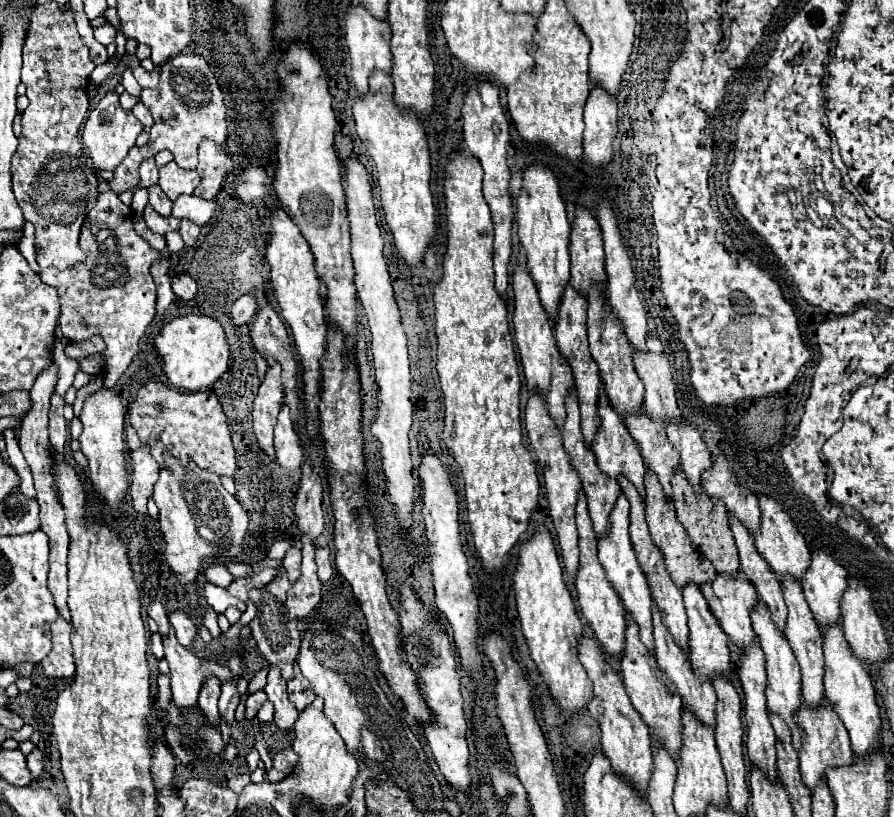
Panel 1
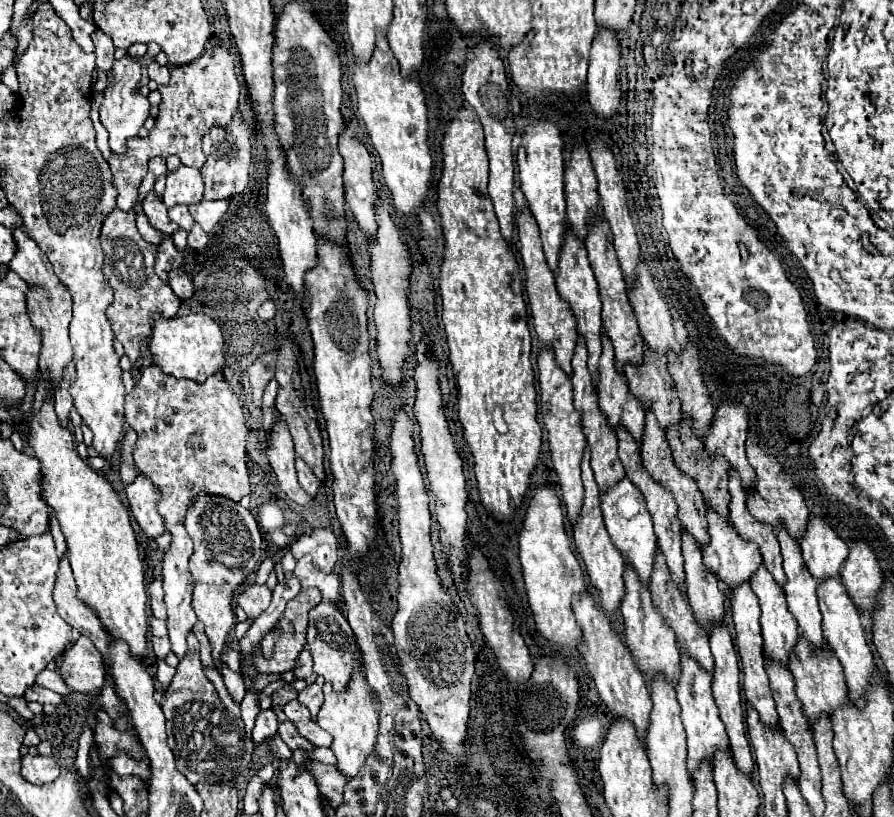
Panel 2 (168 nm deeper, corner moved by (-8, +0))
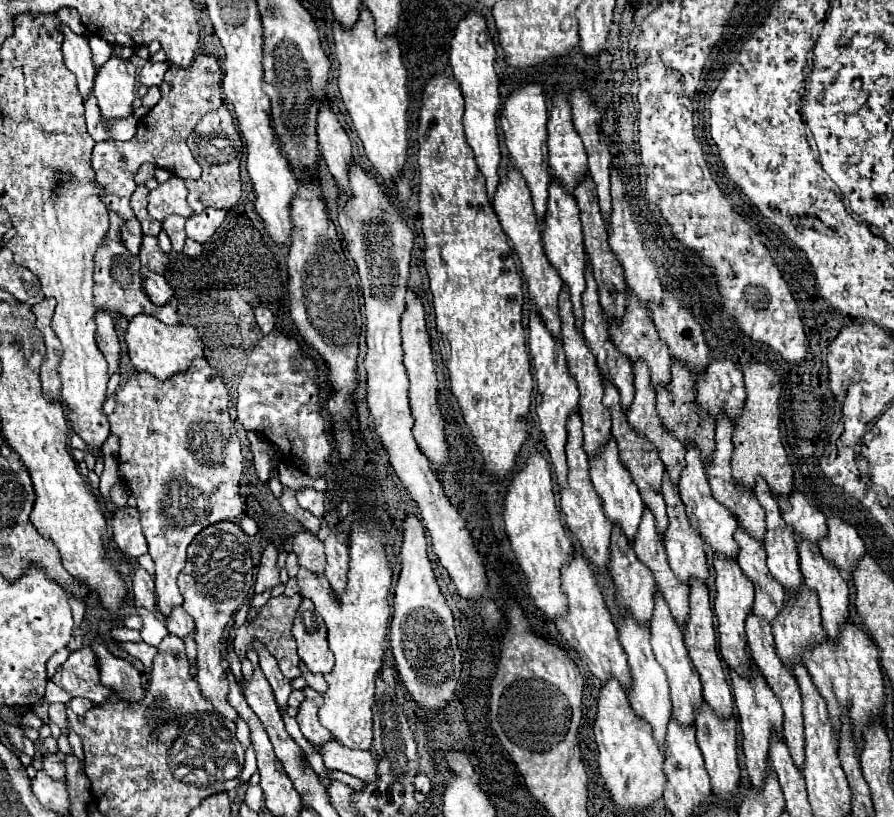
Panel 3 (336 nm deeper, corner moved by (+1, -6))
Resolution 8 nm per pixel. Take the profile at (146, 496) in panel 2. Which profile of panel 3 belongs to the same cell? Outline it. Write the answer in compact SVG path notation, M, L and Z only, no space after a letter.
M123 507L121 511L117 511L113 515L111 527L113 527L113 539L123 553L135 559L147 553L147 541L143 537L143 531L139 525L139 513L135 507L133 509Z

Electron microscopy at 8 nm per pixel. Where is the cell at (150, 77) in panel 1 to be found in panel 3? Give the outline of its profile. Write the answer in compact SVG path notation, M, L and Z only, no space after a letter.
M147 61L145 63L145 67L141 69L141 73L139 73L139 79L141 79L141 83L143 85L147 85L147 87L151 87L151 85L161 85L163 83L163 75L165 75L165 71L167 71L167 67L169 67L169 63L153 63L153 61Z

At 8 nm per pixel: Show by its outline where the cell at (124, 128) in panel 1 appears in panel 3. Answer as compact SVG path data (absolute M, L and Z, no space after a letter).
M111 57L95 77L93 93L105 119L121 119L133 113L135 65L121 57Z

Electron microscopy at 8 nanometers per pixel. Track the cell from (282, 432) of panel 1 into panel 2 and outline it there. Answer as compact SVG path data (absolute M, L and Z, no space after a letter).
M296 455L296 473L298 473L298 481L300 481L302 489L304 489L308 495L316 497L316 493L320 491L320 481L318 481L316 475L312 473L312 469L304 463L304 459L298 457L298 455Z

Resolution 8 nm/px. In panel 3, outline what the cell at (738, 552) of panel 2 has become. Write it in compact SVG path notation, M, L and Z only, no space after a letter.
M687 443L687 455L685 455L685 469L681 473L681 479L679 479L679 493L681 493L681 499L687 507L687 515L691 519L691 525L695 525L695 529L699 529L699 533L703 535L703 539L709 543L709 547L713 551L719 551L719 553L725 553L727 557L735 557L739 553L739 547L733 539L733 533L735 533L735 527L737 527L737 519L733 517L733 513L729 509L725 509L725 505L721 505L713 493L711 493L711 487L709 487L709 481L707 481L707 473L705 473L705 467L703 467L703 459L699 455L699 449L695 449L695 445Z

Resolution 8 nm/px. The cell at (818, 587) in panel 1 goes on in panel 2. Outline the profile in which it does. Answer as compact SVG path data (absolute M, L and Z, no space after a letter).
M818 517L808 521L808 535L800 539L800 549L808 571L820 583L838 577L848 557L848 545Z

